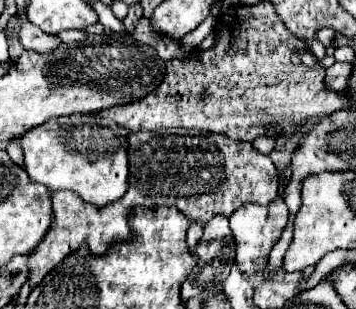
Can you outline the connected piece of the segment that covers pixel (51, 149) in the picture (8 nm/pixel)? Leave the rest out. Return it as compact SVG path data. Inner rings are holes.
M61 117L61 119L49 119L43 125L27 131L21 137L21 147L25 153L25 171L31 181L43 183L49 191L71 189L79 193L83 201L95 207L105 207L107 203L121 199L123 191L127 191L127 151L125 147L119 147L113 153L111 151L97 153L97 157L73 151L63 143L61 133L75 127L77 127L75 119Z

